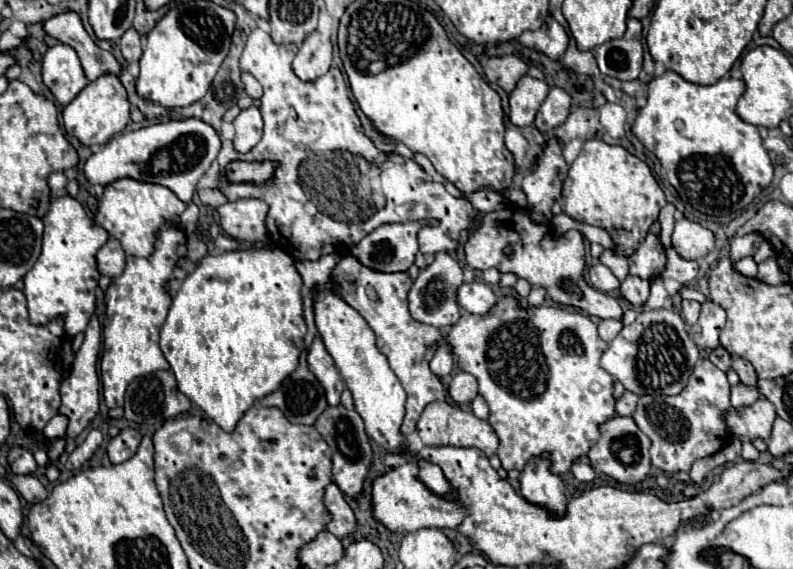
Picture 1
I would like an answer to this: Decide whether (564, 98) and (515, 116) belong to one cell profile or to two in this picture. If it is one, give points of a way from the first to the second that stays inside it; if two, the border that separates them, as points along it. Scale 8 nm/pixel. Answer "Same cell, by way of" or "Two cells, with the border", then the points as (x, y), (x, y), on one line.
Two cells, with the border (534, 124), (536, 113), (538, 113), (540, 107), (542, 106), (542, 103), (546, 100), (547, 94), (550, 92), (551, 86)

